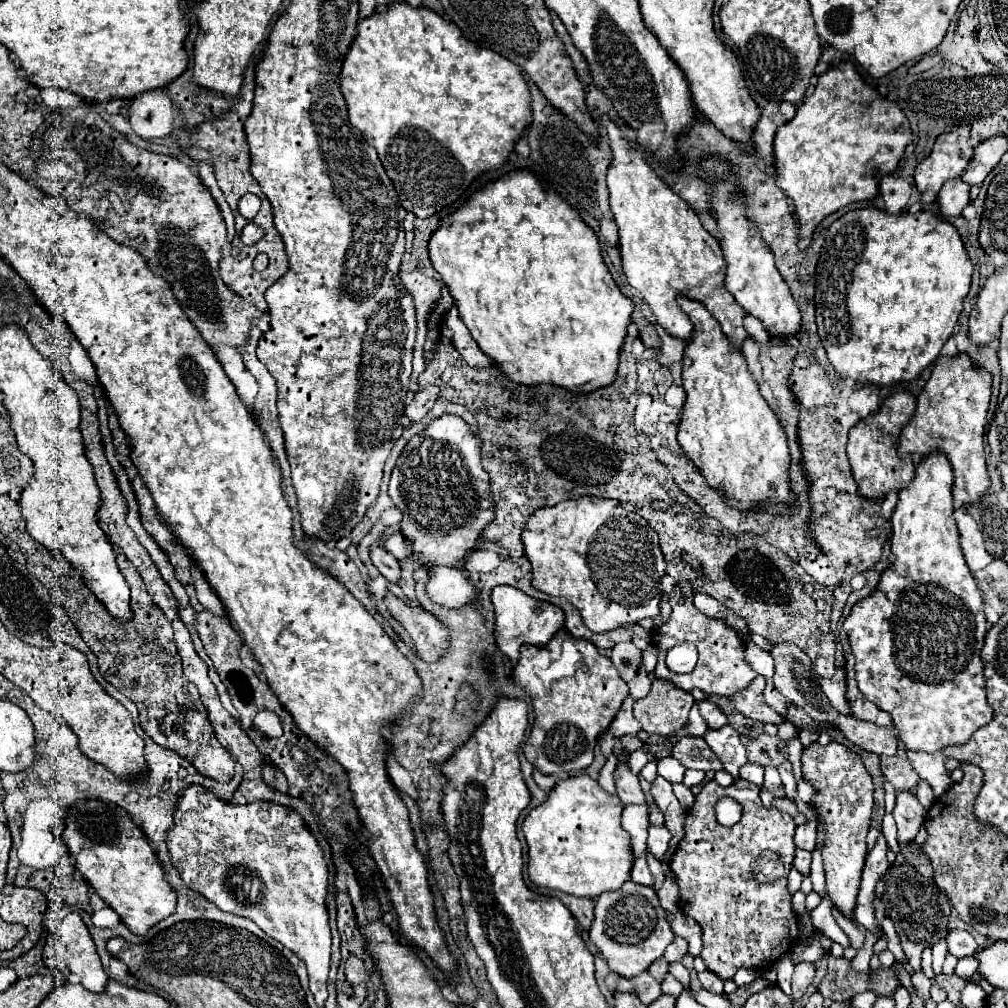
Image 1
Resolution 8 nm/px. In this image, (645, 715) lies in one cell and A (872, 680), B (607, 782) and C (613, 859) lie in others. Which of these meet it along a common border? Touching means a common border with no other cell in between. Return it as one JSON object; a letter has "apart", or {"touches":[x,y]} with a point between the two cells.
{"A":"apart","B":"apart","C":"apart"}

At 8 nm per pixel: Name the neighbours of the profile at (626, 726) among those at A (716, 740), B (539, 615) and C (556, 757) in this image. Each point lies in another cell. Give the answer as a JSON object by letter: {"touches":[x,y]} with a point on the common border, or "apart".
{"A":"apart","B":"apart","C":{"touches":[619,709]}}

